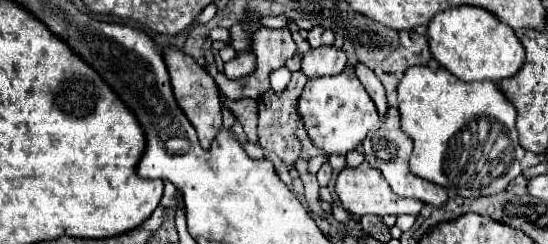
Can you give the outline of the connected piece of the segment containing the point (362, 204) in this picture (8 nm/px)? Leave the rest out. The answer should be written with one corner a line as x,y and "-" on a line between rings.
361,163
359,167
355,169
343,169
337,177
337,185
335,185
335,191
341,199
341,205
353,213
353,215
377,215
377,217
383,217
383,215
419,215
423,205
421,201
413,201
413,199
403,199
399,195
395,195
389,187
389,183
381,177
381,171
379,169
373,169
369,167
369,163

